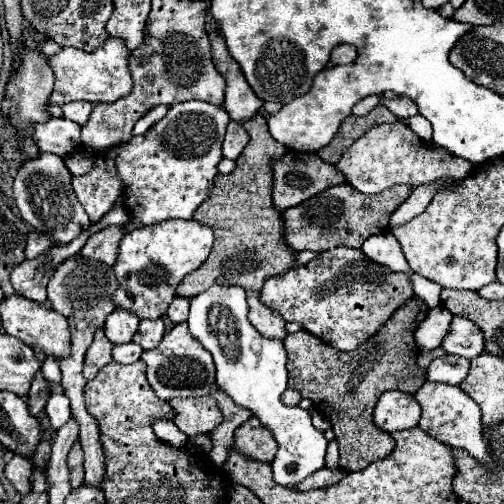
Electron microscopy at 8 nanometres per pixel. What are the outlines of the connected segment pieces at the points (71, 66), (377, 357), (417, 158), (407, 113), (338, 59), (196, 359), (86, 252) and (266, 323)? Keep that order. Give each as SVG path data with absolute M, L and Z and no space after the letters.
M106 38L102 46L98 46L94 52L64 48L60 54L52 56L48 62L56 74L54 92L50 96L52 104L66 104L74 100L88 100L88 102L100 102L100 100L118 100L132 92L132 78L128 70L128 58L130 50L122 38Z
M412 298L408 304L400 306L392 318L364 342L364 346L352 352L342 352L306 330L286 336L288 386L300 392L302 398L312 400L314 410L332 422L332 430L340 444L340 468L350 472L364 470L368 464L392 454L394 438L374 426L372 412L384 390L416 394L426 382L426 374L420 374L416 368L418 346L414 342L414 332L426 314L428 306L420 298Z
M378 124L364 132L340 158L336 168L346 176L350 186L354 186L362 194L378 194L394 184L408 184L412 188L432 182L446 180L446 186L458 184L468 172L472 164L468 160L460 160L450 152L434 152L430 146L416 136L406 124Z
M396 96L392 100L384 100L384 106L390 108L398 118L410 118L410 116L418 114L416 102L408 96Z
M340 44L332 50L332 56L330 56L330 62L334 66L338 64L352 64L356 60L356 48L350 46L350 44Z
M180 322L176 324L168 334L164 334L162 342L154 350L144 350L142 352L142 362L146 364L148 372L146 378L156 392L160 400L172 400L172 398L200 398L208 396L212 386L216 384L216 370L212 356L192 340L192 334L188 332L188 324Z
M112 226L100 230L100 234L96 232L94 236L88 238L80 256L86 260L88 258L100 260L102 264L112 266L116 262L116 256L118 256L118 242L120 242L122 234L124 234L122 228L112 228Z
M256 294L248 296L248 306L250 306L248 318L260 334L264 334L268 338L284 338L286 336L284 318L276 310L264 306Z

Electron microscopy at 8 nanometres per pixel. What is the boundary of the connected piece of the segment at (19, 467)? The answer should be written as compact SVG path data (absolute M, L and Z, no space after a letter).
M16 454L10 458L10 462L6 464L6 470L4 470L6 478L14 484L14 488L22 496L32 492L32 472L34 472L32 462L28 462L28 460L24 460L22 456L16 456Z

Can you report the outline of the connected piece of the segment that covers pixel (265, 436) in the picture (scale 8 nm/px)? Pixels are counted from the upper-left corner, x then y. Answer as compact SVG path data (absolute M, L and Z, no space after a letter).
M254 416L236 430L236 450L250 460L272 462L276 448L278 444L272 432Z

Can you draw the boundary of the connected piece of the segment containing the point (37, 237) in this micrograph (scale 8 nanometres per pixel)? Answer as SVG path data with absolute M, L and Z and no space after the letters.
M32 230L32 232L28 234L28 244L26 244L24 254L26 254L26 258L28 258L28 260L32 260L32 258L36 258L36 256L44 254L44 252L46 252L46 250L50 250L50 248L52 248L52 240L50 240L48 236L44 236L42 232Z

